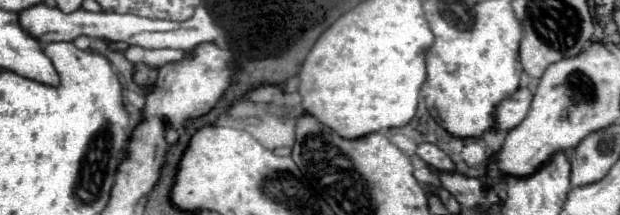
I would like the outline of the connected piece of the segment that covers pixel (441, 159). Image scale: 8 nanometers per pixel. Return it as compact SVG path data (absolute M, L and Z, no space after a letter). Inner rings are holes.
M422 143L422 145L418 145L416 155L418 155L426 165L430 165L430 167L434 167L434 169L438 169L438 171L454 171L452 159L450 159L442 149L438 149L438 147L432 145L432 143Z

